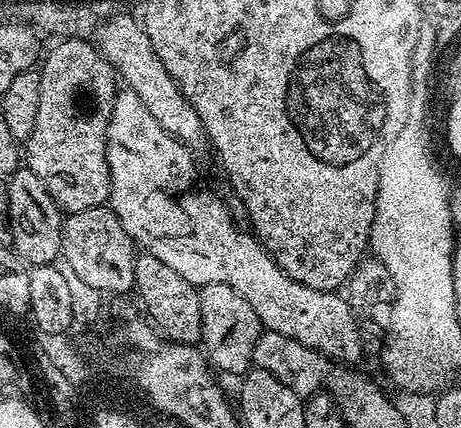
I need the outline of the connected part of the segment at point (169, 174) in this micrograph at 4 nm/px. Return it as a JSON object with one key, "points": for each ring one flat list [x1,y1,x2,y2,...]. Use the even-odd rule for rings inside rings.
{"points":[[122,88,115,93,110,123,106,129,106,155,110,169,109,205,130,237,145,253,158,257,164,264,174,268,194,287,224,284,232,288,232,292,244,296,244,300,252,304,252,312,256,312,258,321,265,329,280,332,292,340,300,340,300,344,320,351,331,360,358,364,354,362,362,358,362,342,358,339,358,326,354,323,356,315,350,309,350,303,341,293,308,288,292,280,275,264,253,233,245,229,237,230,229,212,222,207,221,200,213,198,206,190,194,187,194,158,190,154,193,153,183,142,156,124,156,116,144,108,135,90]]}

